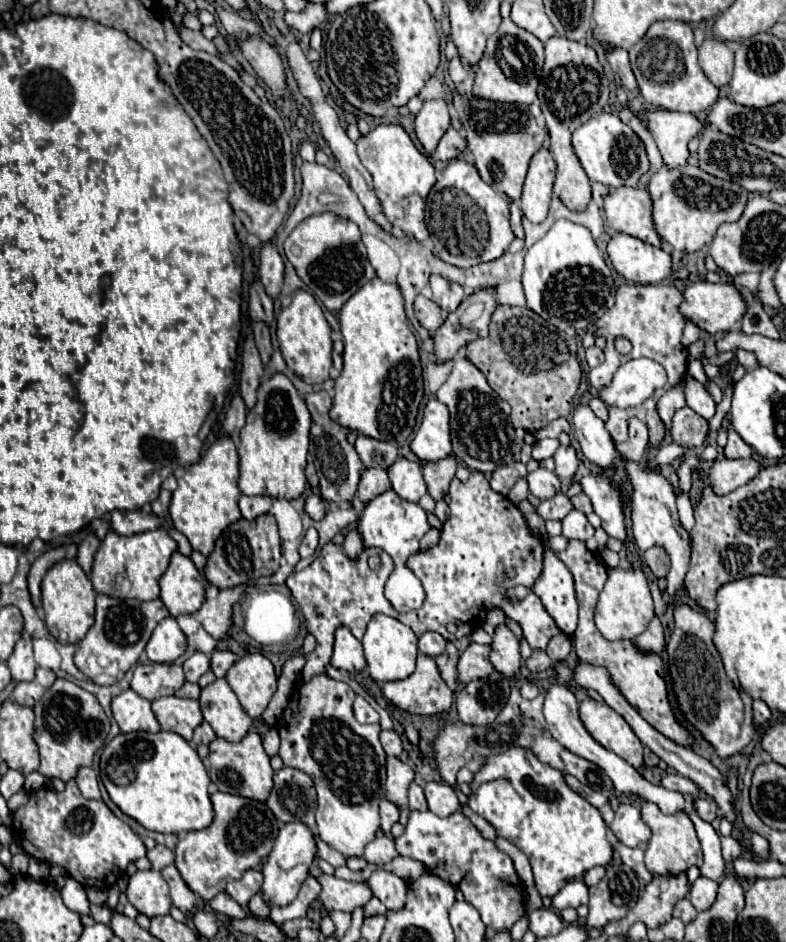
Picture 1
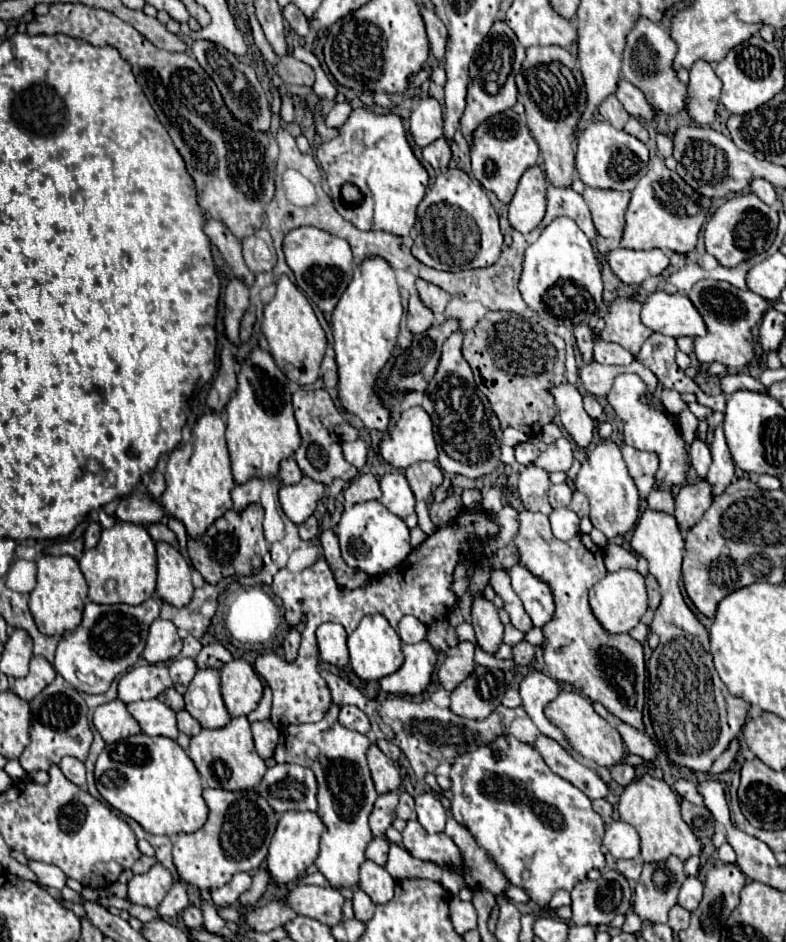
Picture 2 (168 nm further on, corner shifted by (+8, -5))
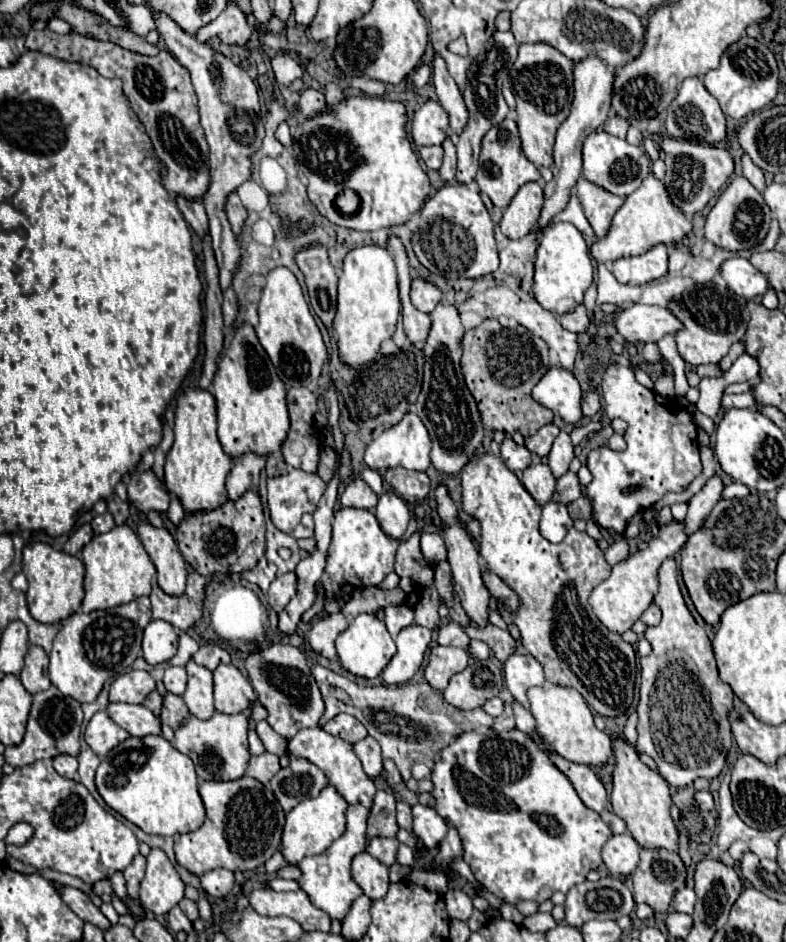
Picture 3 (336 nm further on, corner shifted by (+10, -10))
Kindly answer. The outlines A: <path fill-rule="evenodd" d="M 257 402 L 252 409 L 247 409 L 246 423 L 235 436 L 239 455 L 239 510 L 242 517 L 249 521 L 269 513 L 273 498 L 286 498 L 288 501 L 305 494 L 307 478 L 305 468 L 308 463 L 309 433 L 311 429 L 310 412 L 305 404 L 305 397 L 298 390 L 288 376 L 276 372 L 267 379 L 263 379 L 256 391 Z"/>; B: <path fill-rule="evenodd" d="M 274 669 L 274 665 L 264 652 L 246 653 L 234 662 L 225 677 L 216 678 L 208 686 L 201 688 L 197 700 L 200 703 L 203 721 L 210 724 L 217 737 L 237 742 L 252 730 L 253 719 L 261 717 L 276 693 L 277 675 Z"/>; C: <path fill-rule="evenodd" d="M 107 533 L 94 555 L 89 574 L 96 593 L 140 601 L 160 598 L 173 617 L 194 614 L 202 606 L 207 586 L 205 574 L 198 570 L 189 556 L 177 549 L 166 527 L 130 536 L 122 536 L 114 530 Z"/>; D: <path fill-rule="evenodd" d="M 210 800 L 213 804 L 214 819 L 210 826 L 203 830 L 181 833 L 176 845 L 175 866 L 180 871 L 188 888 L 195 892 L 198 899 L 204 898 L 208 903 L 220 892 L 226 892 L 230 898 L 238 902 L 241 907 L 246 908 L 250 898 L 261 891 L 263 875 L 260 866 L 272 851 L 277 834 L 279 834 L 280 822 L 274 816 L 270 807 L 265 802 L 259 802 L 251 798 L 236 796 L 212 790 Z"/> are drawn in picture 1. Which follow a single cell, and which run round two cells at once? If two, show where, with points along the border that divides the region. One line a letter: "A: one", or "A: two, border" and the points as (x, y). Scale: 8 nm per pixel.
A: two, border (241, 494), (261, 494), (272, 498)
B: two, border (225, 676), (229, 688), (241, 707), (253, 718)
C: two, border (177, 549), (170, 556), (169, 564), (159, 577), (159, 597)
D: two, border (259, 868), (248, 869), (240, 877), (231, 880), (225, 886), (225, 891)

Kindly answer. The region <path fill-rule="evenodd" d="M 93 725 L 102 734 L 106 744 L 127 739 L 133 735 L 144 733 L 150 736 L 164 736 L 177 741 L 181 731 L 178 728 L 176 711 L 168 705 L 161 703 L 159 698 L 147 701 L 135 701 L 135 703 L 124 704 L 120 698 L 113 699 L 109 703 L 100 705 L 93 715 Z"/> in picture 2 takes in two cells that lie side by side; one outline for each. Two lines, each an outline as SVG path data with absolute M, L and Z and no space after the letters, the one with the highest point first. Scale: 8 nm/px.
M120 698L100 705L93 715L93 725L102 734L106 744L143 733L140 724L128 711L127 704Z
M159 698L135 701L127 704L127 707L145 735L164 736L177 741L181 731L178 728L176 711L161 703Z

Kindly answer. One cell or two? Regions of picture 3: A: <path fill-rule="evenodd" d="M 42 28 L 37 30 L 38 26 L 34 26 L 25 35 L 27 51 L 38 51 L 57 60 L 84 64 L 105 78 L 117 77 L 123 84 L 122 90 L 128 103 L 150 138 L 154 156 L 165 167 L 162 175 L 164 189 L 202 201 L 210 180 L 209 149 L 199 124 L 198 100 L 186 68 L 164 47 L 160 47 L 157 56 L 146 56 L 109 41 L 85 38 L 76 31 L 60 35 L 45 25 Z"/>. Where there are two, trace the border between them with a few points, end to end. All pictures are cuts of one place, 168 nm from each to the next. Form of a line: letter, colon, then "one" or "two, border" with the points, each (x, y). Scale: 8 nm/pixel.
A: one

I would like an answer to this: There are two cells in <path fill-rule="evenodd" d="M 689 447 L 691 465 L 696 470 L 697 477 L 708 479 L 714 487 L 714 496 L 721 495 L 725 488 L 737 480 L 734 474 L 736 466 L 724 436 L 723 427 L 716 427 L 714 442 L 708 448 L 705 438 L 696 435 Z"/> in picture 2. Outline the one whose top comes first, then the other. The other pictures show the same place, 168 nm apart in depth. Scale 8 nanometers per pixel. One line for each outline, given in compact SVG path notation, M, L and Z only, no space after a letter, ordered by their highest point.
M716 427L714 432L714 442L710 446L712 461L707 472L709 483L714 487L714 496L721 495L725 488L737 480L734 474L736 466L728 448L727 441L724 436L723 427Z
M696 435L694 442L689 447L691 465L696 470L697 477L705 479L712 461L710 448L705 443L705 438Z

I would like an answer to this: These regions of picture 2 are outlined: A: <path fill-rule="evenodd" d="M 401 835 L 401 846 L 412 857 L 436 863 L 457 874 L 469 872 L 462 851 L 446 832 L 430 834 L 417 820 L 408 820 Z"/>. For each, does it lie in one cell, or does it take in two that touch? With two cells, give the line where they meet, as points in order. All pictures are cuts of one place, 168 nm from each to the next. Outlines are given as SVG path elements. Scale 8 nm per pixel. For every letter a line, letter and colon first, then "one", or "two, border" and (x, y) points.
A: one

